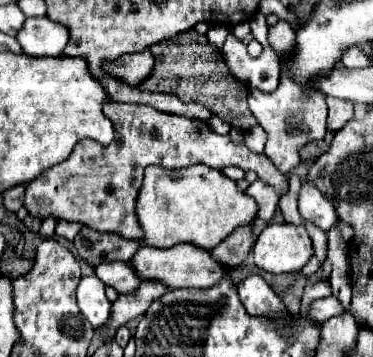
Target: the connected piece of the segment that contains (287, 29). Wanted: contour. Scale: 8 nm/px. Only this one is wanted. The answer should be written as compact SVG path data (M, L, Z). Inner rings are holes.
M280 20L274 26L270 26L268 42L272 44L272 48L276 52L288 52L292 48L292 44L294 44L294 30L292 30L292 26L288 22L284 22L284 20Z

